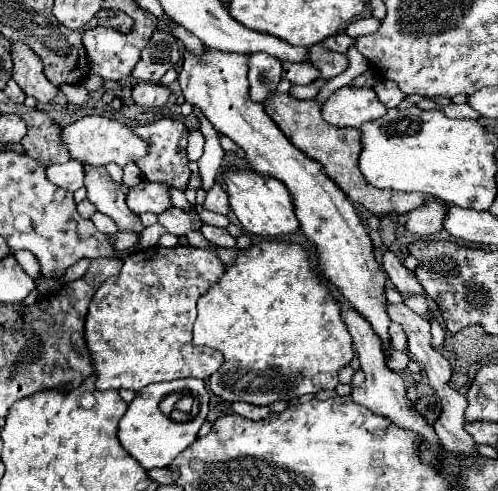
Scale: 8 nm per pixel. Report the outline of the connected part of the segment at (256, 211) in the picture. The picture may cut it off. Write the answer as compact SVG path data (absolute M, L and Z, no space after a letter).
M223 168L221 174L221 182L225 184L225 190L229 194L229 206L235 212L235 216L239 218L239 222L243 224L243 230L257 234L257 236L269 236L269 238L279 238L279 236L287 236L293 234L299 228L299 220L295 216L295 204L293 204L293 196L289 192L289 188L271 176L261 176L257 172L251 172L253 178L253 186L249 190L241 190L237 188L231 180L229 174L231 170Z

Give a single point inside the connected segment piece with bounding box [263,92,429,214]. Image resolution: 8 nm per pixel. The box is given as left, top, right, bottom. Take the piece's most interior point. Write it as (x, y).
(336, 149)

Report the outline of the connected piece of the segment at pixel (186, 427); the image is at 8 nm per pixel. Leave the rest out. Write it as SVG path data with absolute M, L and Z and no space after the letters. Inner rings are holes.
M183 378L183 380L171 380L171 382L159 382L153 386L145 386L145 390L139 390L135 400L129 404L125 416L119 422L119 440L121 446L145 468L165 468L173 462L173 458L177 454L181 454L185 448L189 448L193 444L193 440L197 438L197 432L201 428L201 424L207 418L207 410L209 410L209 392L205 388L205 382L199 378ZM171 392L181 392L187 396L199 396L199 412L195 414L193 420L187 422L177 422L165 414L161 414L159 410L159 402L171 394Z

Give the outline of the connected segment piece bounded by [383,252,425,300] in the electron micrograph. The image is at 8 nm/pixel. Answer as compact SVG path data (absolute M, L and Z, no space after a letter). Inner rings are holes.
M385 252L383 254L383 268L385 268L389 280L393 282L393 286L399 290L399 294L401 294L403 300L407 296L413 296L413 294L415 296L417 294L425 294L425 288L417 282L415 272L407 270L393 252Z

